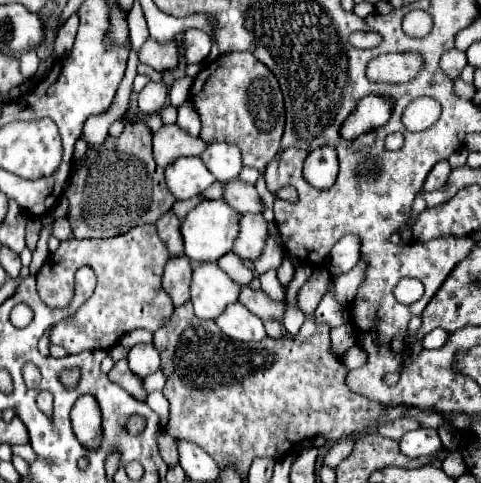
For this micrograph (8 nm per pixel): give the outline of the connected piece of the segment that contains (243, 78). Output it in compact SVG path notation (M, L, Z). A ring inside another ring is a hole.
M252 52L222 54L200 70L200 74L204 76L200 90L198 76L190 90L190 102L202 120L200 138L204 142L236 144L242 152L244 166L264 172L266 164L278 154L284 132L284 102L278 80Z

